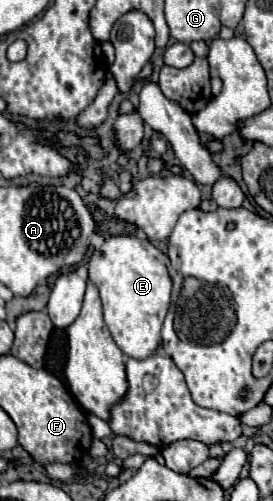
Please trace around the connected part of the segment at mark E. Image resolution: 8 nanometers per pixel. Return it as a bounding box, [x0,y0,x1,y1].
[88,237,172,359]

